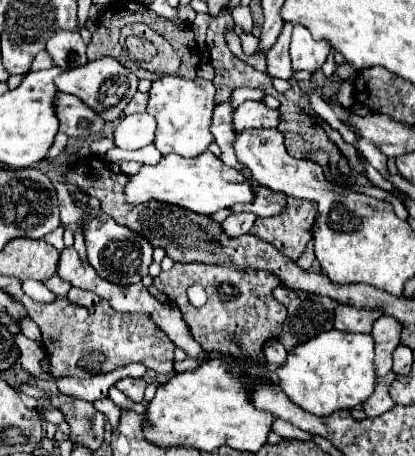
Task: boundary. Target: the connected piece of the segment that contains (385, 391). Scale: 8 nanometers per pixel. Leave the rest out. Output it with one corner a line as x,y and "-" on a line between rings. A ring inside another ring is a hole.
377,383
373,395
363,403
363,411
367,413
367,417
377,417
377,415
387,413
393,405
395,403
389,397
389,387
383,385
383,383

